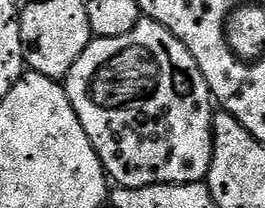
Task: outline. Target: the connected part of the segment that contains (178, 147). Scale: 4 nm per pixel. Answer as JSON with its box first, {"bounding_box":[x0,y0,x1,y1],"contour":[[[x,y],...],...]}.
{"bounding_box":[66,20,214,190],"contour":[[[142,20],[126,36],[117,38],[93,37],[88,47],[82,52],[80,61],[74,63],[66,77],[66,89],[68,99],[94,148],[94,152],[100,157],[104,165],[104,173],[117,187],[133,190],[143,186],[181,186],[191,182],[204,182],[208,176],[210,160],[212,159],[212,115],[214,113],[214,99],[194,56],[186,48],[184,42],[175,38],[162,23],[155,20]]]}

